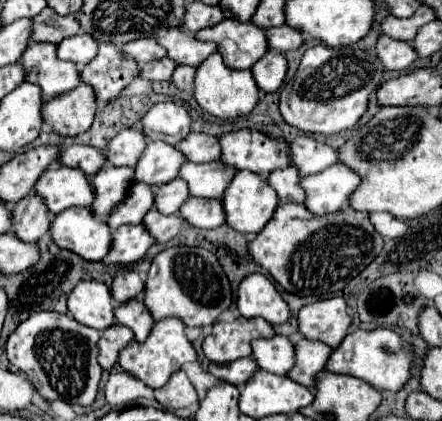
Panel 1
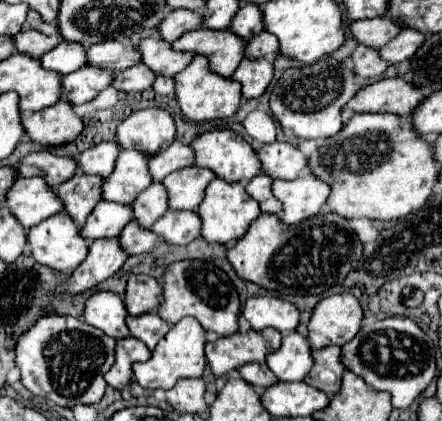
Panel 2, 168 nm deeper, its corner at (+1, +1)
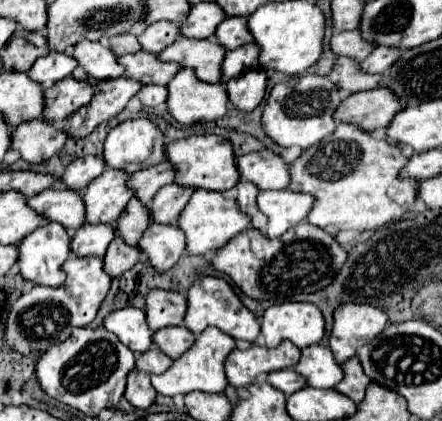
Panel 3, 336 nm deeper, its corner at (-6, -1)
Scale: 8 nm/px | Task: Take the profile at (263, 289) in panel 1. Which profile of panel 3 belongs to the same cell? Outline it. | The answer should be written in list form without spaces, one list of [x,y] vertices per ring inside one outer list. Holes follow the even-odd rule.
[[[283,302],[267,308],[261,316],[261,336],[265,346],[277,346],[281,340],[291,340],[303,348],[317,344],[323,338],[325,322],[317,306],[309,302]]]

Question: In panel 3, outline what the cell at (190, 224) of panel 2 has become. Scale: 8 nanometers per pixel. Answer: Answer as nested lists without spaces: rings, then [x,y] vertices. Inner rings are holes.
[[[151,224],[139,240],[139,248],[159,272],[165,272],[177,264],[177,260],[185,254],[185,244],[187,238],[181,228],[173,224]]]

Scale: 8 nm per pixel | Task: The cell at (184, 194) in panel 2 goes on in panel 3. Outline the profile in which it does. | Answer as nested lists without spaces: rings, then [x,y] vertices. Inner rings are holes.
[[[177,182],[159,188],[159,192],[155,194],[153,204],[151,204],[153,222],[177,224],[177,218],[183,212],[183,208],[187,206],[187,202],[193,196],[193,192],[195,192],[195,188],[181,186]]]

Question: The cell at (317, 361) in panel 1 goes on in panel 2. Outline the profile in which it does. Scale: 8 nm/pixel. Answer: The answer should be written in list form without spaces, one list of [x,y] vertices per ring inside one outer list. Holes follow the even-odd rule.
[[[328,346],[322,350],[314,350],[314,368],[306,376],[306,384],[322,390],[328,396],[336,396],[340,392],[340,378],[346,370],[340,356],[340,346]]]

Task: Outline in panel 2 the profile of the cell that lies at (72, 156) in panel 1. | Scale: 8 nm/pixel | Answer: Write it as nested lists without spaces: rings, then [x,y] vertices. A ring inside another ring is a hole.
[[[44,150],[44,152],[24,156],[16,164],[16,174],[20,178],[40,176],[48,182],[48,186],[58,186],[58,184],[70,180],[74,176],[76,168],[78,168],[78,164],[74,162],[74,158],[56,156],[56,154],[50,154]]]

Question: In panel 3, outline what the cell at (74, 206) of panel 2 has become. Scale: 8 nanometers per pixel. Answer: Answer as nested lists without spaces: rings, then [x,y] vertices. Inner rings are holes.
[[[51,188],[29,198],[31,208],[41,212],[49,222],[59,222],[65,228],[81,228],[85,224],[83,196],[71,188]]]

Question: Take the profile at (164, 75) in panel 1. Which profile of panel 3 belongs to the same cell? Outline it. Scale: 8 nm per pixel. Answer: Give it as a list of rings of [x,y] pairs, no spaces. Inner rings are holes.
[[[127,76],[99,82],[91,104],[87,104],[87,106],[79,108],[75,114],[71,114],[67,118],[67,124],[63,126],[63,130],[75,138],[91,134],[97,124],[119,114],[125,108],[125,104],[141,88],[143,88],[143,84],[139,84],[139,80],[131,80]]]

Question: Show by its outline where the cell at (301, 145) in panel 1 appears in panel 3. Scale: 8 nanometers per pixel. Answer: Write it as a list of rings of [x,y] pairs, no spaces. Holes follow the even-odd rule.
[[[263,148],[237,158],[241,178],[259,186],[259,190],[283,190],[291,184],[291,164]]]

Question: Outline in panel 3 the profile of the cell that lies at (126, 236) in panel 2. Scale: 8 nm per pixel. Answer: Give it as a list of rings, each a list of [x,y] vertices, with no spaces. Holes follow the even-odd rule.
[[[117,236],[105,254],[105,272],[109,272],[113,278],[121,276],[123,272],[131,270],[139,258],[141,258],[141,248],[139,246],[129,246],[121,236]]]

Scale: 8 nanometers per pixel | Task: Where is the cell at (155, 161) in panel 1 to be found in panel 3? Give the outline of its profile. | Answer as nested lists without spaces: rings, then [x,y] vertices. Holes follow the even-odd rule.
[[[107,168],[103,176],[95,178],[83,200],[87,208],[87,222],[117,222],[127,202],[135,196],[133,188],[127,188],[129,174],[115,168]]]

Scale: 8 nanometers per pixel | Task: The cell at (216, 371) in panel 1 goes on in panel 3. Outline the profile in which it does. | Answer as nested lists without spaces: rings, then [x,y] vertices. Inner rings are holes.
[[[283,368],[283,370],[277,370],[277,372],[267,374],[267,382],[273,388],[281,390],[283,394],[287,394],[287,396],[291,396],[293,392],[305,388],[305,380],[299,374],[295,374],[291,368]]]

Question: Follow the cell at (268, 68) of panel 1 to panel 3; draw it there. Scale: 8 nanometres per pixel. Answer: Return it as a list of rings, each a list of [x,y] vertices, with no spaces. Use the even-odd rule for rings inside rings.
[[[251,68],[227,82],[229,100],[243,112],[257,108],[265,96],[267,74],[261,68]]]

